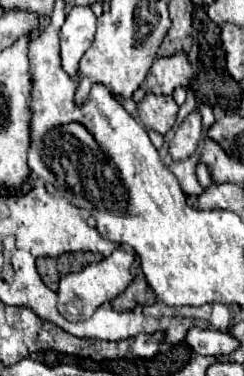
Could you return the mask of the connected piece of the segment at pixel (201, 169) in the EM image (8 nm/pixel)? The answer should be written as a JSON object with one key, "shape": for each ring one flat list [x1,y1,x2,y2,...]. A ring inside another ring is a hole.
{"shape":[[198,163,198,165,196,165,196,175,198,175,198,181,200,181,204,187,214,185,212,171,210,171,210,167,206,167,206,163]]}

